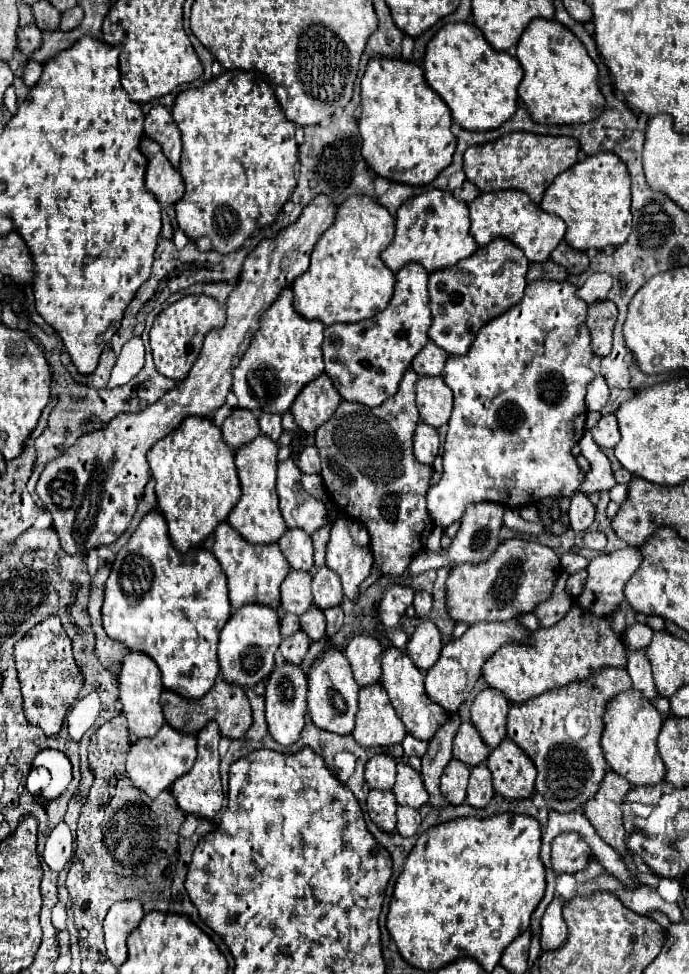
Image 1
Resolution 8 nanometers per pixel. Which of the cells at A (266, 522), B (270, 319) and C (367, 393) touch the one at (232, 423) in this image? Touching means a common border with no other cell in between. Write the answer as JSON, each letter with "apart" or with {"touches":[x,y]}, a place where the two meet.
{"A":{"touches":[248,442]},"B":{"touches":[247,408]},"C":"apart"}

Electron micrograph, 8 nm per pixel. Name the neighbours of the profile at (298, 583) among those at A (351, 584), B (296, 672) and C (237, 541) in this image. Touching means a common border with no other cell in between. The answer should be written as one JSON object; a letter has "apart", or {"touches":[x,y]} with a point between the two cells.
{"A":"apart","B":"apart","C":{"touches":[279,588]}}

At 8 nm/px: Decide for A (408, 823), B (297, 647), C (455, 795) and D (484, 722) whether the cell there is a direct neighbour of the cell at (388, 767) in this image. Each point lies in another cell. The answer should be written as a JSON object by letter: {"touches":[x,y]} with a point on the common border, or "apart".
{"A":"apart","B":"apart","C":"apart","D":"apart"}

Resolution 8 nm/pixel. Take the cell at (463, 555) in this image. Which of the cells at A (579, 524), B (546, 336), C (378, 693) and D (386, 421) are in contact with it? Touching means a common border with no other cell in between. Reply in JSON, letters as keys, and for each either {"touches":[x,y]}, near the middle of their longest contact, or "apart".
{"A":"apart","B":{"touches":[482,501]},"C":"apart","D":{"touches":[414,557]}}

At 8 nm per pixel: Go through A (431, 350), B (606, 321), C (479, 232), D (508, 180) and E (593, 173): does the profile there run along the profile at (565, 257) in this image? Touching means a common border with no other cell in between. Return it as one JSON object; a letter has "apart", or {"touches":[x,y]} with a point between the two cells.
{"A":"apart","B":"apart","C":{"touches":[555,248]},"D":"apart","E":{"touches":[574,247]}}

